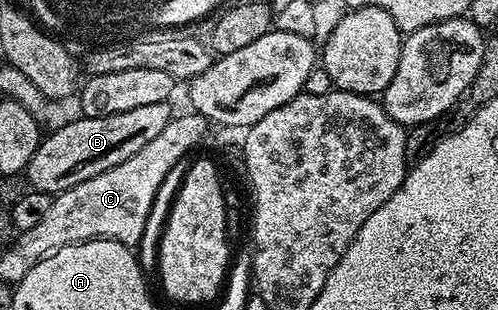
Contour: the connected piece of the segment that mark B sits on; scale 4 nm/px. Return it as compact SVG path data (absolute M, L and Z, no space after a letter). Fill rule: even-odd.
M167 101L130 108L130 112L118 112L114 116L76 116L73 122L58 127L49 138L48 135L41 137L40 146L28 162L27 185L55 196L74 188L74 184L82 184L82 180L90 180L90 176L98 176L98 172L106 172L106 168L114 168L114 164L122 164L122 160L130 160L134 152L150 144L150 140L170 124L174 117L172 105Z

